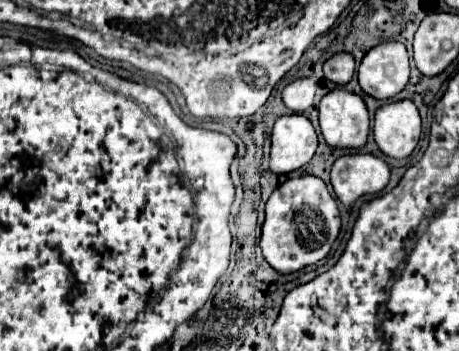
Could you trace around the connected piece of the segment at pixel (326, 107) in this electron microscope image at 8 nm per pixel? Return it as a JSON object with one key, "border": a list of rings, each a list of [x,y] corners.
{"border":[[[336,87],[328,91],[320,105],[320,131],[328,145],[358,149],[370,133],[370,117],[360,95]]]}

